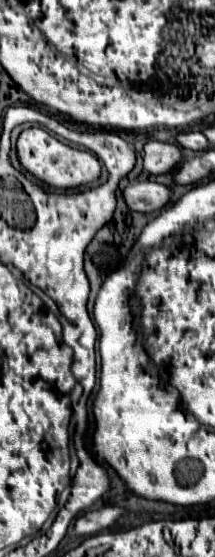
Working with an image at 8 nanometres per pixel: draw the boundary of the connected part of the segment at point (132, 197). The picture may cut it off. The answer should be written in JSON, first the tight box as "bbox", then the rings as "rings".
{"bbox":[124,181,172,213],"rings":[[[154,181],[136,183],[136,185],[126,187],[126,191],[124,191],[124,199],[126,199],[128,207],[132,211],[140,211],[140,213],[160,211],[162,207],[168,205],[170,197],[172,197],[172,187],[154,183]]]}

